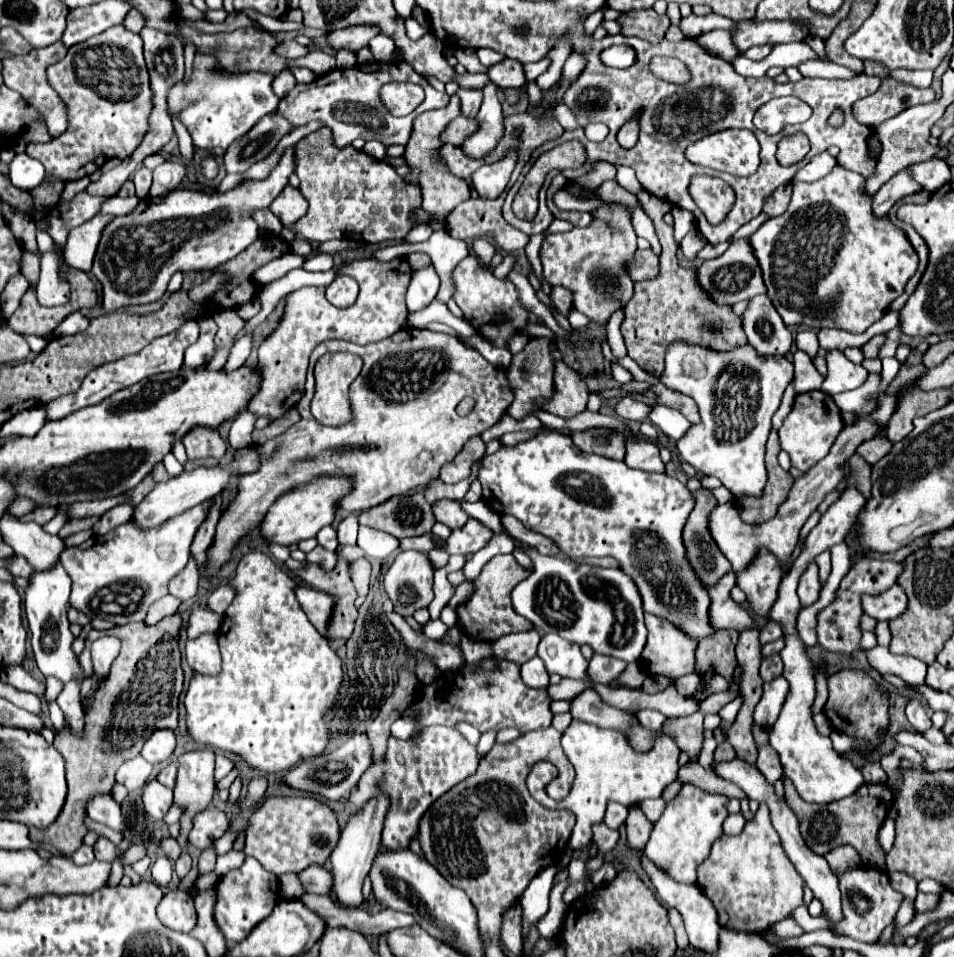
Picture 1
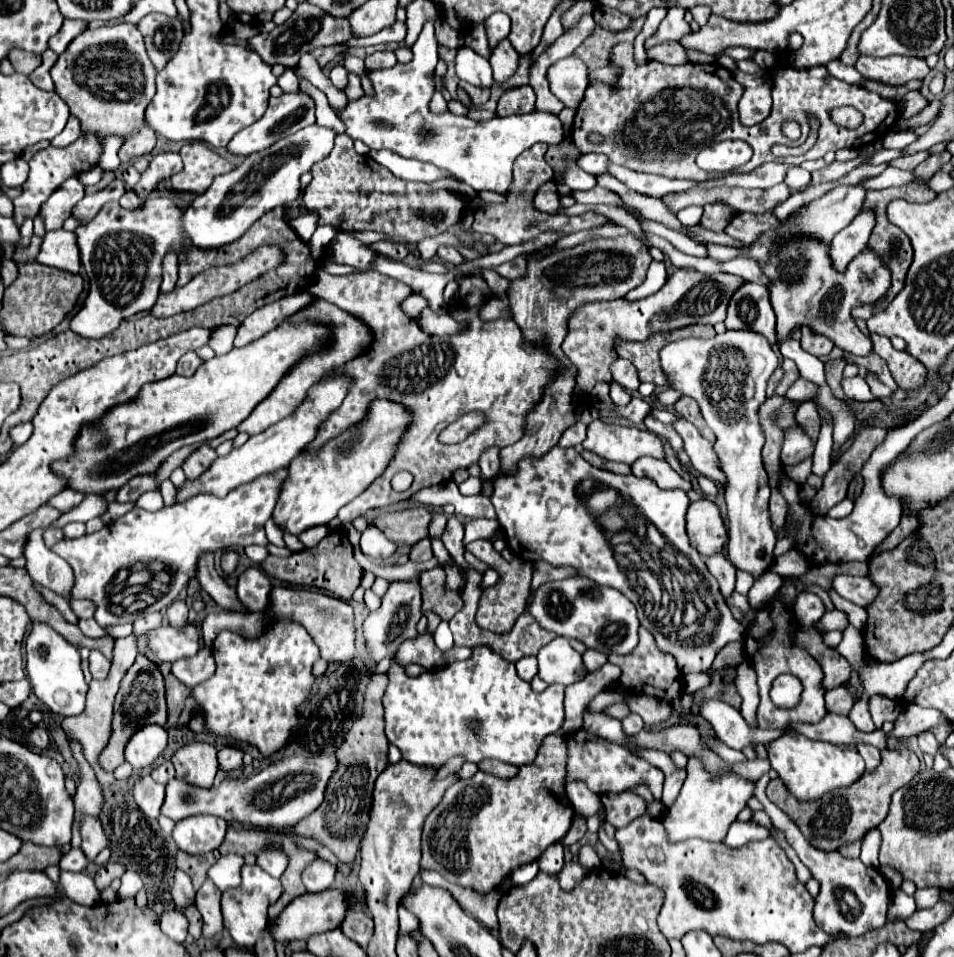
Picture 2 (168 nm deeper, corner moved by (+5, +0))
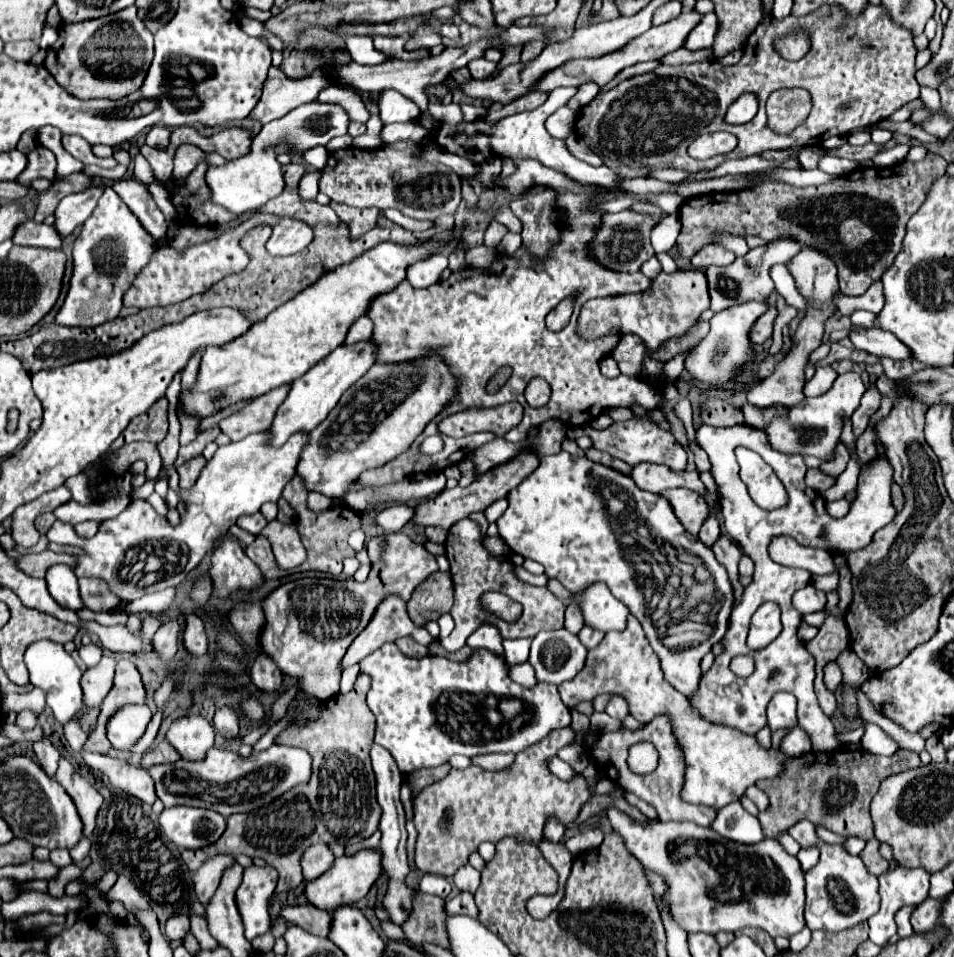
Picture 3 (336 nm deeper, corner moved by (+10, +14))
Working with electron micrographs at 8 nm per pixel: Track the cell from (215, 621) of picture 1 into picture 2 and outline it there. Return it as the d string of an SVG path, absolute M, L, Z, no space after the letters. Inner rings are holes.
M192 622L174 630L172 626L160 626L150 632L150 648L156 662L174 662L180 658L190 658L200 648L200 628Z

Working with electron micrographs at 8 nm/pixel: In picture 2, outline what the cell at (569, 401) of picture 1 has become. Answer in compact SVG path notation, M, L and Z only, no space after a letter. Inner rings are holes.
M574 424L574 426L568 426L564 436L560 438L560 446L562 448L568 448L568 446L576 446L582 442L582 438L586 438L586 426L584 424Z

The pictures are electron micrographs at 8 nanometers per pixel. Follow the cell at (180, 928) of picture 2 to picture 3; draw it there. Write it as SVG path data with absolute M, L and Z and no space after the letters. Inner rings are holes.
M171 916L165 924L165 934L169 940L183 940L185 934L189 932L191 924L187 916Z

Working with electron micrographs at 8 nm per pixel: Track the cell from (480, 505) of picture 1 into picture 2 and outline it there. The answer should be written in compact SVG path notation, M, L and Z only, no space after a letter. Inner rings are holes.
M572 576L564 580L544 582L532 592L532 600L526 604L526 610L530 610L542 628L564 638L580 640L588 648L606 656L626 656L638 644L640 622L636 618L636 606L626 596L622 596L622 592L610 586L598 586L588 578Z

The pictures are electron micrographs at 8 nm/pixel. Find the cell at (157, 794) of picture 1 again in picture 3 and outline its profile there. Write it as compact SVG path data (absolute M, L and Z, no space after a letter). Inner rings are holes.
M82 751L81 755L87 766L95 766L103 774L107 774L115 788L121 788L123 792L127 792L147 804L153 804L157 800L153 780L149 778L149 774L145 770L127 766L127 764L123 764L123 760L117 760L111 756L89 754L87 751Z

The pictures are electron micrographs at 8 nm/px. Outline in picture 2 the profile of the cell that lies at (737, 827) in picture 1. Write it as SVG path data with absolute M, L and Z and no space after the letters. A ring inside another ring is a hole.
M734 822L728 830L724 842L732 848L744 846L750 840L764 840L768 836L768 830L754 824L754 822Z

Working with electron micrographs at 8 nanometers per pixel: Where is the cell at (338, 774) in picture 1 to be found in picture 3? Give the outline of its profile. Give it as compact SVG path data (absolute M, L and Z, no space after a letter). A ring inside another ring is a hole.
M273 744L269 750L253 752L249 758L239 756L233 750L211 748L201 762L177 760L173 764L159 764L147 770L155 782L155 794L165 804L171 806L197 806L213 808L221 816L251 812L259 806L269 804L297 784L303 784L311 776L311 756L303 748L289 748Z

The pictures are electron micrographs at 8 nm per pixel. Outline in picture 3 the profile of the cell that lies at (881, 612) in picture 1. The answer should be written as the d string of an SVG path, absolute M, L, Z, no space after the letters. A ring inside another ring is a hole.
M777 536L769 544L769 556L773 562L781 566L805 568L811 574L833 574L837 572L833 558L827 550L801 546L797 540L789 536Z

